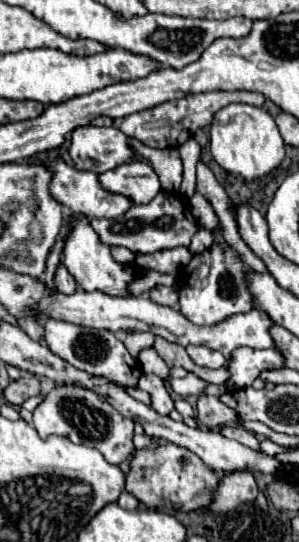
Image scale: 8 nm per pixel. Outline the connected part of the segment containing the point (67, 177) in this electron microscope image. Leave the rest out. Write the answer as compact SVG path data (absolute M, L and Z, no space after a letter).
M56 157L56 159L48 159L48 161L42 161L42 165L52 171L52 179L50 179L50 195L54 195L54 199L72 209L74 213L82 213L86 215L88 219L114 219L114 217L120 217L124 215L130 207L132 207L132 201L126 199L124 195L114 195L114 193L108 193L106 189L102 189L100 181L98 181L98 175L92 173L92 171L78 171L76 167L68 165L64 159Z

